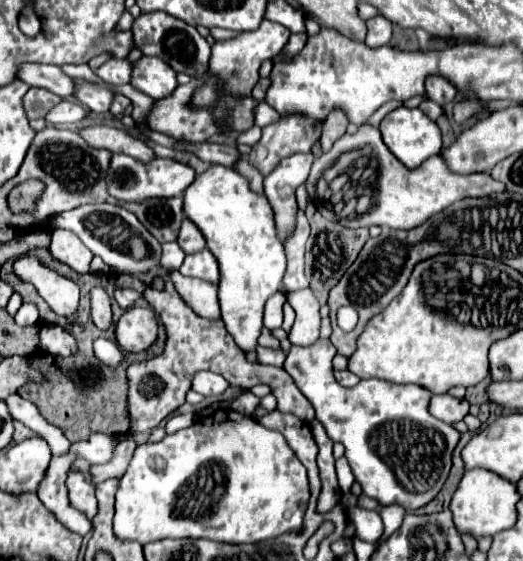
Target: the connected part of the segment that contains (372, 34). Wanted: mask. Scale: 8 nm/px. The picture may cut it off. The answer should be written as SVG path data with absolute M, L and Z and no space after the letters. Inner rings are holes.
M376 16L376 18L368 20L366 26L368 26L366 46L378 48L378 46L386 46L386 44L390 42L390 36L392 36L392 24L390 24L384 16Z

